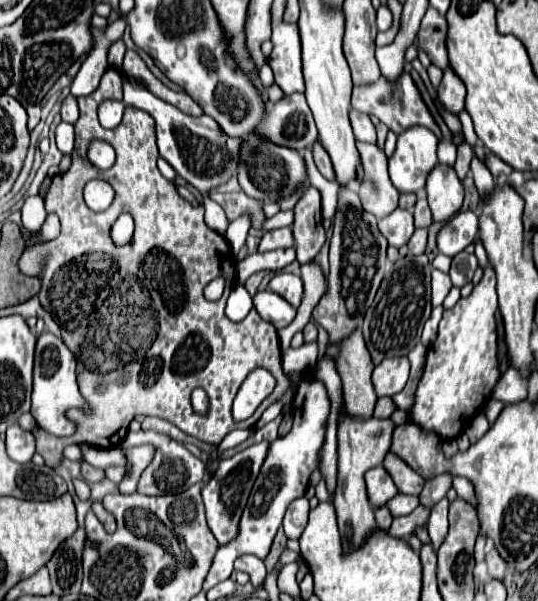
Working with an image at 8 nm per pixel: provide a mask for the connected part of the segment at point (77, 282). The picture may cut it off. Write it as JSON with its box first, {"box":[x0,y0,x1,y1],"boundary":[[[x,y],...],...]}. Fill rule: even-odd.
{"box":[20,67,288,467],"boundary":[[[110,67],[94,93],[78,97],[80,119],[74,123],[76,151],[72,151],[72,165],[66,173],[60,173],[52,179],[46,197],[46,211],[52,211],[60,217],[62,233],[54,241],[38,243],[36,247],[26,249],[20,259],[20,271],[28,277],[38,277],[42,283],[38,293],[40,303],[60,325],[62,339],[78,361],[78,383],[82,387],[84,399],[92,409],[90,415],[84,415],[78,409],[70,409],[66,413],[66,417],[76,423],[76,433],[72,437],[58,439],[42,429],[34,429],[36,453],[44,457],[48,467],[60,463],[62,449],[70,443],[88,443],[104,449],[118,445],[128,431],[128,423],[136,415],[156,415],[168,419],[186,435],[192,435],[210,445],[220,445],[220,441],[230,431],[250,429],[262,415],[262,411],[256,411],[246,421],[232,419],[234,395],[238,393],[250,371],[254,371],[256,367],[264,367],[276,377],[276,389],[280,389],[280,395],[288,389],[288,377],[282,373],[276,329],[270,323],[264,323],[260,315],[256,315],[256,311],[248,313],[248,317],[240,323],[230,321],[224,315],[224,305],[230,295],[232,281],[236,277],[236,263],[222,235],[206,227],[204,207],[192,207],[176,193],[176,185],[160,175],[156,167],[158,147],[154,135],[154,119],[136,107],[126,107],[122,123],[116,129],[104,129],[98,123],[98,101],[122,101],[122,77],[122,71]],[[88,139],[108,141],[116,149],[116,165],[106,171],[100,171],[88,159],[84,159],[84,147],[88,147]],[[90,179],[104,179],[116,191],[116,199],[102,213],[94,213],[84,203],[82,189]],[[120,213],[132,213],[136,223],[132,241],[124,247],[116,247],[110,239],[112,217],[118,217]],[[218,275],[228,275],[228,287],[218,301],[208,301],[204,299],[202,291]],[[196,387],[202,387],[210,397],[210,409],[206,417],[192,411],[190,393]]]}

